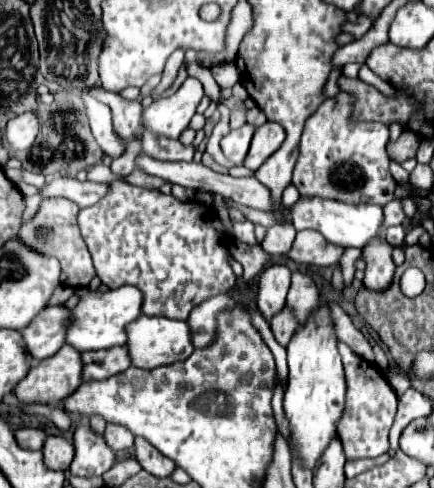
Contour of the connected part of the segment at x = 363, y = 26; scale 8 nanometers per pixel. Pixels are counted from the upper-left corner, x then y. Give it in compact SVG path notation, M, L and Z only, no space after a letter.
M359 16L359 22L357 22L357 24L347 22L347 24L343 26L343 32L351 32L355 38L361 38L361 36L371 28L371 24L373 24L373 20L367 20L367 18Z

